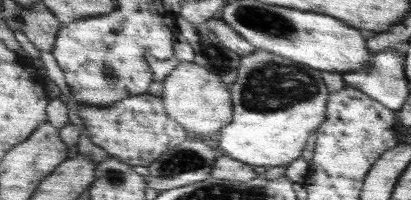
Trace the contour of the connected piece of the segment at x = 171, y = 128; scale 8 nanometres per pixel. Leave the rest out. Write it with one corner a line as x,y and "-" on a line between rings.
130,95
110,105
94,105
80,103
78,116
84,120
82,132
88,138
106,150
116,159
134,166
148,166
161,158
168,150
184,143
187,130
169,116
165,110
165,102
161,97
150,95

